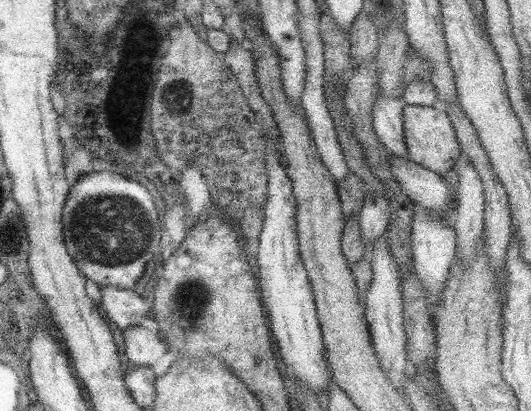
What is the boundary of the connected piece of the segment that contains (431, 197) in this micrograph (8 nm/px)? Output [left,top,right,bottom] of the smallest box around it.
[389,154,453,211]

